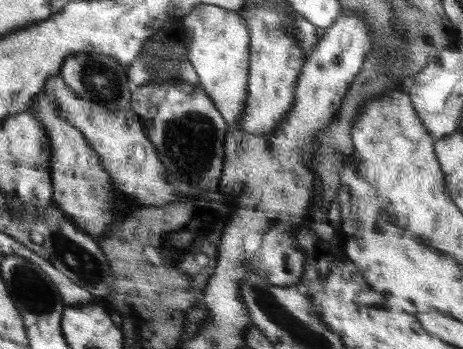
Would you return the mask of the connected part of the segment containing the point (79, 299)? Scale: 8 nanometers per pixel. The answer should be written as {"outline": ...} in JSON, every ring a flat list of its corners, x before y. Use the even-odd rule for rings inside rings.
{"outline":[[30,251,30,255,21,255,21,257,28,259,30,263,34,263,34,265,40,267,48,275,60,293,66,307,78,304,85,305,86,303,95,303,98,301,86,288,79,287,70,277,63,275,63,272,60,272,59,268,56,268,52,262,38,256,37,253]]}

